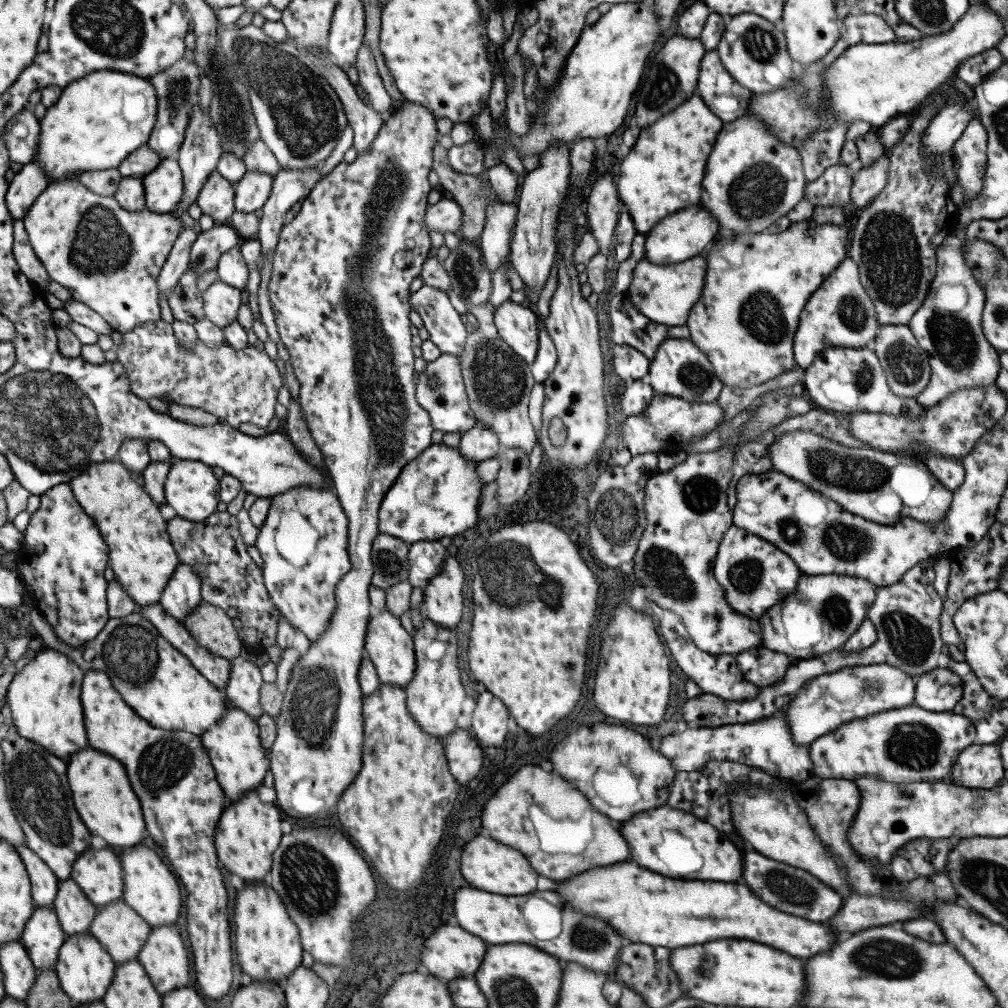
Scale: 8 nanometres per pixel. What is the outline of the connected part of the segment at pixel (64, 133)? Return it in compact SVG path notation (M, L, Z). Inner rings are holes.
M96 70L62 87L58 101L46 109L38 120L40 137L33 164L40 166L50 183L76 178L85 171L116 168L127 154L146 144L156 121L157 97L147 77L141 78L123 71Z

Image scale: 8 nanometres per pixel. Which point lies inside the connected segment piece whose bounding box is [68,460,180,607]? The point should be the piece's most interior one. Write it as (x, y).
(140, 555)

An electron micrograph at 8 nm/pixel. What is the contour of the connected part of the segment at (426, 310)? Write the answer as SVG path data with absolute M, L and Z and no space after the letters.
M423 284L408 296L410 307L419 315L422 325L429 334L428 344L437 347L440 353L458 357L461 354L468 333L459 314L451 307L447 294L438 288Z

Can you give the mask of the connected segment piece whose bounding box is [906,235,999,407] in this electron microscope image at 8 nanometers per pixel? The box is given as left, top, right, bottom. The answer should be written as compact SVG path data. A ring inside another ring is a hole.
M946 236L936 250L936 273L925 300L906 324L917 344L928 355L929 382L914 399L922 406L935 406L959 389L985 387L996 382L998 352L987 342L981 328L984 292L962 257L956 236Z

